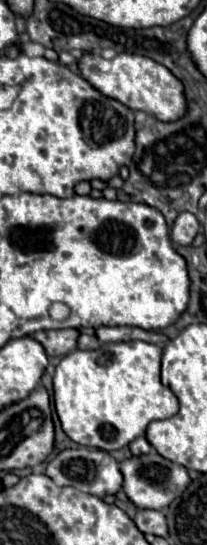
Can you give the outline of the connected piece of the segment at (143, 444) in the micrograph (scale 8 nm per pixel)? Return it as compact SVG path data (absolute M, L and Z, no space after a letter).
M140 436L140 438L136 438L136 440L130 442L130 452L132 452L134 456L148 454L150 450L152 450L152 446L150 446L150 442L148 442L144 436Z

